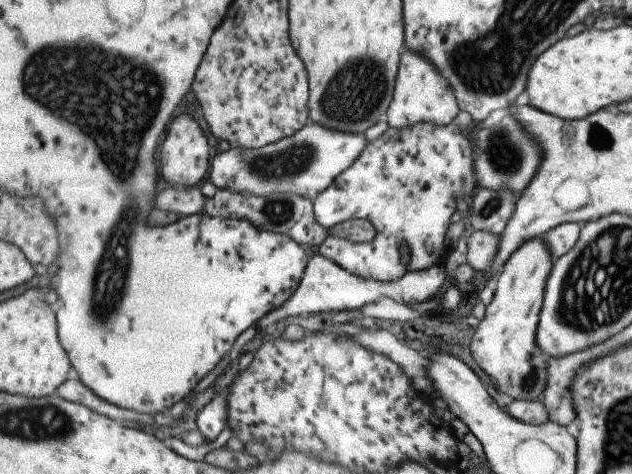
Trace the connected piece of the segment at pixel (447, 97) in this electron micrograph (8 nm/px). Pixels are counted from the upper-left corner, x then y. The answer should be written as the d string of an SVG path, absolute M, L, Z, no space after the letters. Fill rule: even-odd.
M406 48L399 64L395 95L385 118L389 125L399 129L418 123L436 123L446 127L454 122L460 111L461 106L450 81L428 57Z

